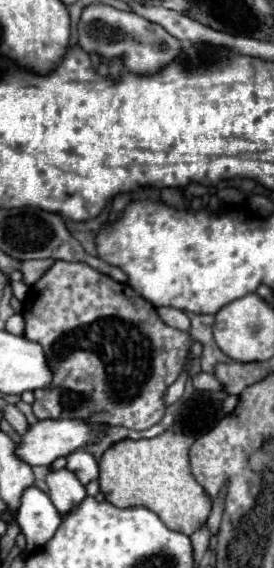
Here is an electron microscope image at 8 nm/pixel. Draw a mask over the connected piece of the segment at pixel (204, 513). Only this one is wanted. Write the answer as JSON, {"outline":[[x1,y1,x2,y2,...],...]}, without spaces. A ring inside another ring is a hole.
{"outline":[[169,428,155,438,119,440,103,452,99,460,99,488,107,502,119,508,145,506,155,512,161,522,177,532,193,534,207,522,211,512,211,498,195,482,189,468,189,448,193,436,187,436,179,428]]}

